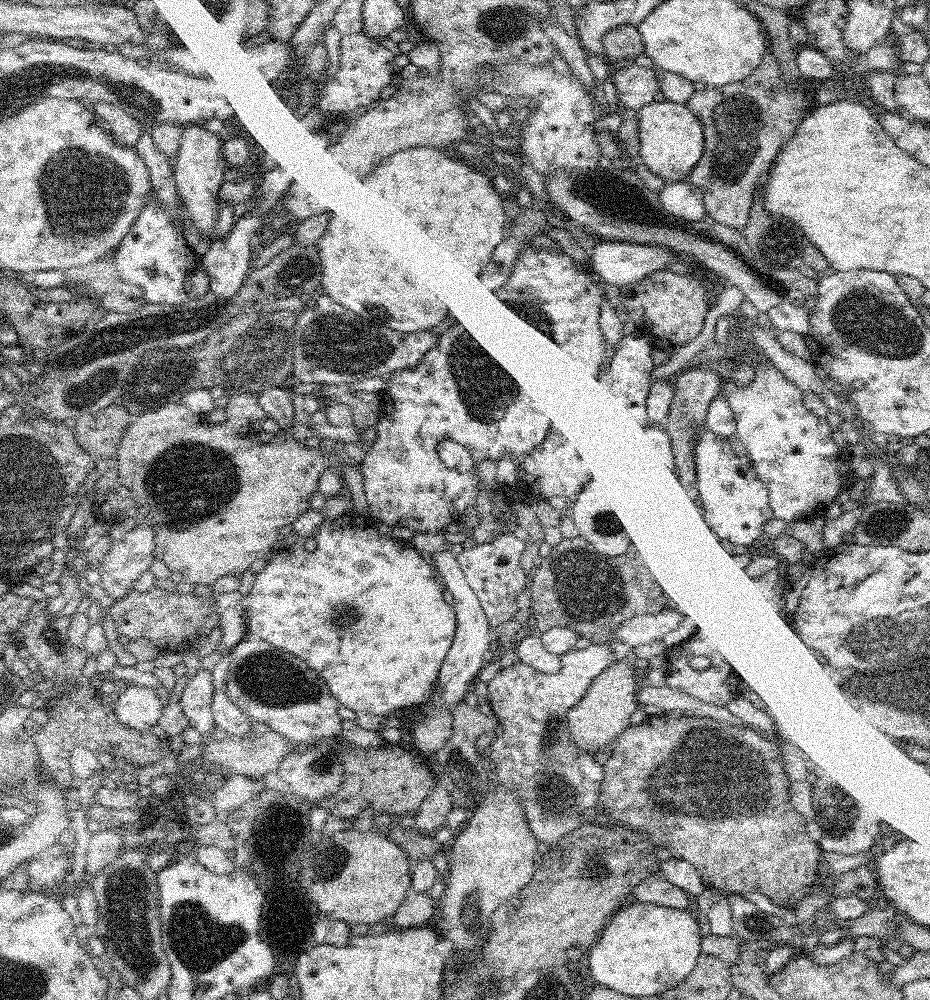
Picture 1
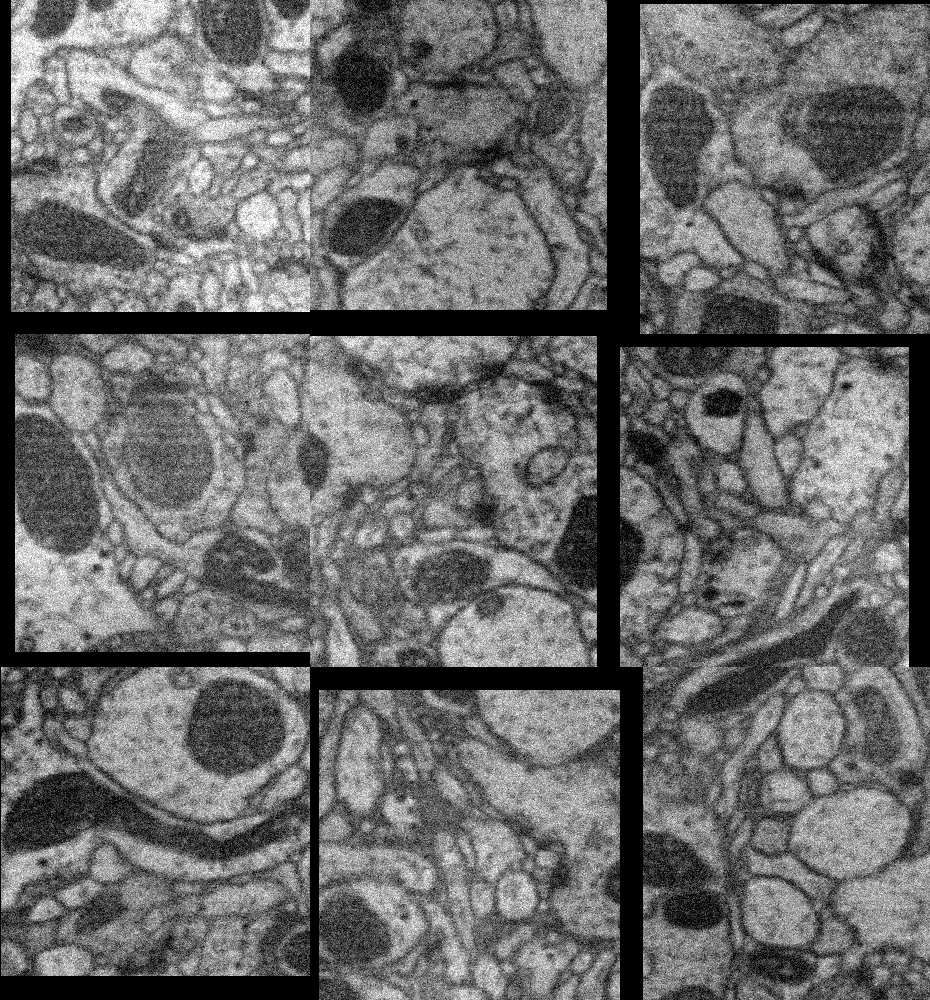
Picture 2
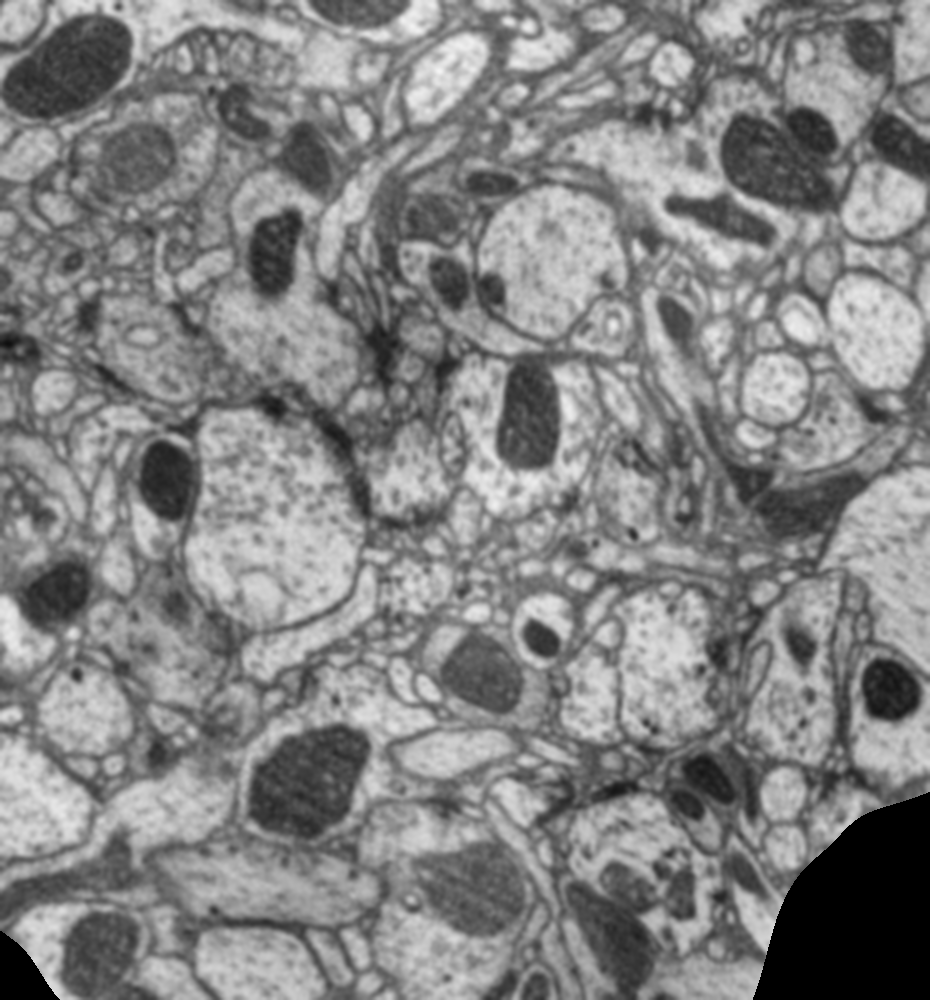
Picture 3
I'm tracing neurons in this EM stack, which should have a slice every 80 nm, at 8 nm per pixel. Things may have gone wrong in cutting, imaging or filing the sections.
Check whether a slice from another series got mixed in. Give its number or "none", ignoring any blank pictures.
none

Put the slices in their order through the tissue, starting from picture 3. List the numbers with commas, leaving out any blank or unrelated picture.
3, 2, 1

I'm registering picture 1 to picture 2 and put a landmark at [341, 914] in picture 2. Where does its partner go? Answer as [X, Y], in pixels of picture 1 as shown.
[171, 47]

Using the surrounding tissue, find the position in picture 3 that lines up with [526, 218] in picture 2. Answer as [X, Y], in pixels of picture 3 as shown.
[286, 616]

